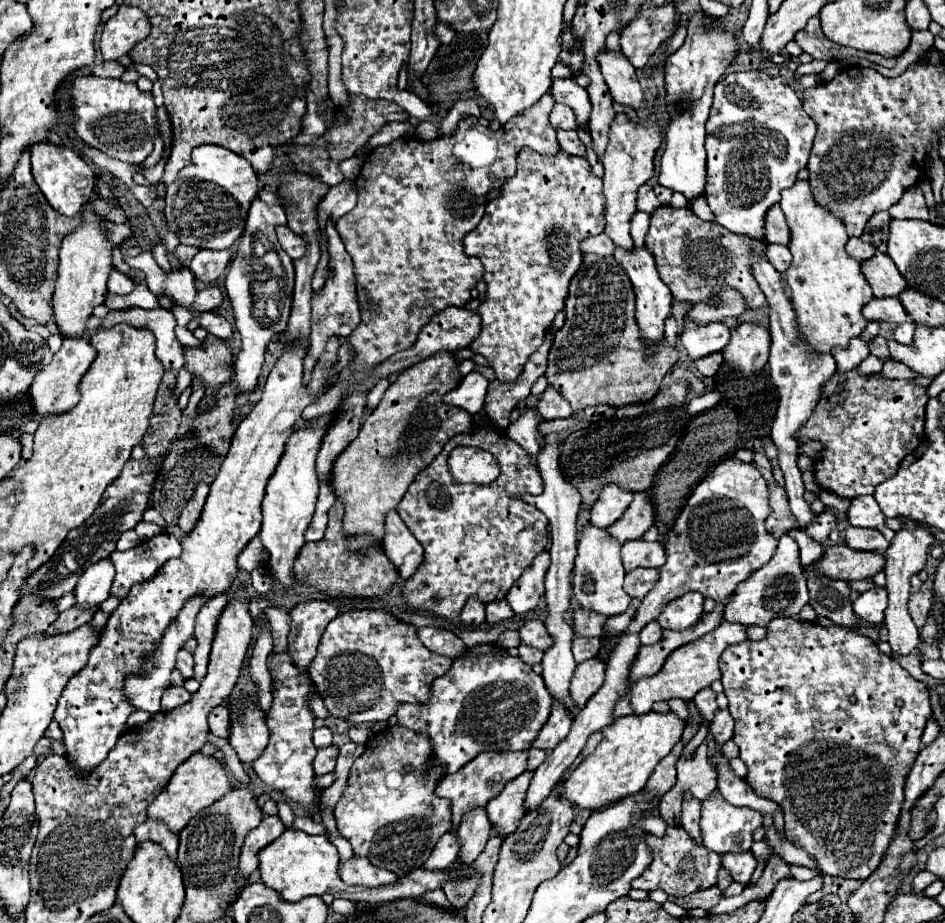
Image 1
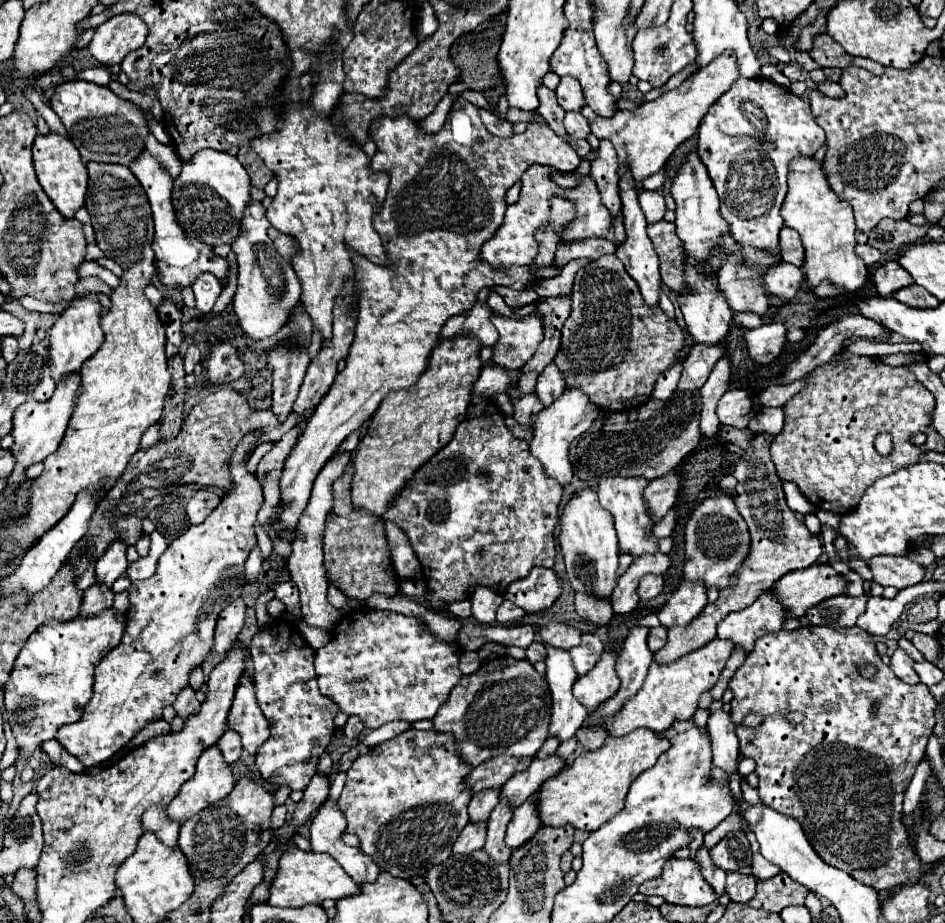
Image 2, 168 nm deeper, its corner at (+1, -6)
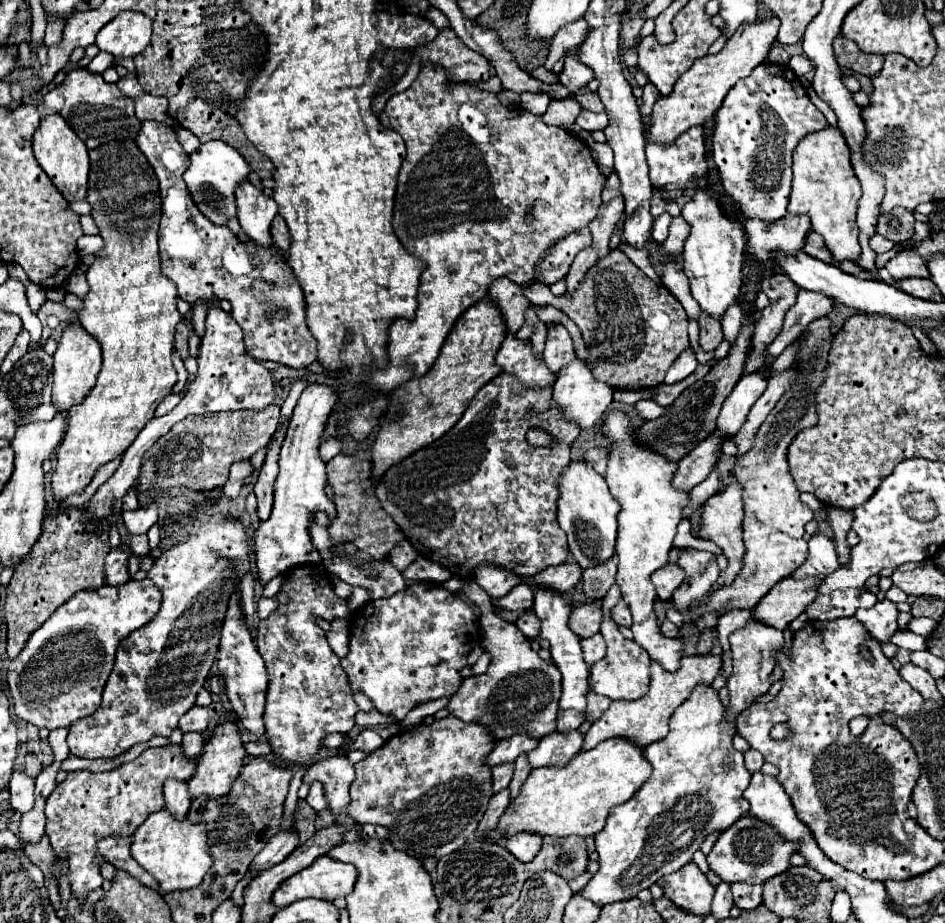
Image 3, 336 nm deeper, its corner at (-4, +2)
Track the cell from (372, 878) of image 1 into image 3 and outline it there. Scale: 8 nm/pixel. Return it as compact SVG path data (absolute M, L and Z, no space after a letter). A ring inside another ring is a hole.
M340 754L328 756L308 768L304 782L310 784L312 780L320 780L324 784L334 822L348 828L346 842L360 842L362 840L360 830L358 830L354 818L350 818L346 814L346 806L350 804L348 788L354 782L354 764L346 756L340 756Z

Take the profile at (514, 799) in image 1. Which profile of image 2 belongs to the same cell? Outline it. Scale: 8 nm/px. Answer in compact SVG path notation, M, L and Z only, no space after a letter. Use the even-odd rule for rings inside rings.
M549 756L545 760L533 758L531 766L525 772L517 772L513 778L509 778L509 782L505 782L505 786L501 786L501 800L509 802L509 806L521 806L533 792L539 790L539 786L559 774L565 766L565 760L557 758L557 756Z

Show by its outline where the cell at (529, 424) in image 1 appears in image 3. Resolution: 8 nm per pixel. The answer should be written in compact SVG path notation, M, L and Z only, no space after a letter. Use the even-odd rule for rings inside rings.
M508 334L498 356L496 364L504 368L504 372L514 374L526 386L552 386L556 374L538 358L530 346L530 340L516 340L514 334Z

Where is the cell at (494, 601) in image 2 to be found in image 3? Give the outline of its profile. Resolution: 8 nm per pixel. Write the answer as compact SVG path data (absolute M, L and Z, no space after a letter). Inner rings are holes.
M478 566L474 570L474 582L492 598L502 598L506 592L510 592L514 586L522 584L522 578L518 574L506 574L506 570L498 570L498 566Z

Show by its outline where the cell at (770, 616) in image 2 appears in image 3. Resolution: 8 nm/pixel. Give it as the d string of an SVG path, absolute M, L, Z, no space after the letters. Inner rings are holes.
M750 620L746 628L736 630L730 636L730 648L732 648L732 676L728 678L728 692L730 692L730 708L726 710L728 720L736 720L736 716L746 710L758 696L766 694L772 686L770 674L776 666L774 662L774 650L780 650L784 644L784 634L776 628L764 626L758 620Z

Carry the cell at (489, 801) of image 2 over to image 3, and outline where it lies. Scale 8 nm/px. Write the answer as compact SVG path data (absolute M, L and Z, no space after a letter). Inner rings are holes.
M512 764L492 768L492 784L494 784L494 792L500 792L502 788L508 788L512 776L514 776L514 766L512 766Z

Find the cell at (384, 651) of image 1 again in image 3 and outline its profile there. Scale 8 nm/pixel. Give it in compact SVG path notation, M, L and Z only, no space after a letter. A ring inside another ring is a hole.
M418 582L390 598L368 602L352 614L350 624L350 654L342 658L342 668L348 672L350 686L354 692L364 692L380 714L396 720L402 720L412 708L424 702L444 696L450 698L460 688L460 670L466 666L468 654L478 644L480 628L470 602L458 598L454 592L448 592L440 584L430 582Z

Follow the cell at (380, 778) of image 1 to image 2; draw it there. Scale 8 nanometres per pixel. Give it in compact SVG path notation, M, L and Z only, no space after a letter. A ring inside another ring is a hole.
M405 730L393 740L373 746L347 770L347 782L337 802L347 818L347 832L359 838L359 850L371 856L381 872L389 872L403 880L423 876L429 868L451 856L455 838L461 834L465 824L469 824L467 804L471 800L471 788L465 784L469 772L471 768L459 758L451 734L435 730Z

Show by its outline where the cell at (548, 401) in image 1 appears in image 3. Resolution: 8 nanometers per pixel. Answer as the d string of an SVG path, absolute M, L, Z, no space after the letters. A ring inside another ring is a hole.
M548 324L546 348L544 348L544 362L550 370L558 372L564 364L574 360L574 344L568 330L562 324Z

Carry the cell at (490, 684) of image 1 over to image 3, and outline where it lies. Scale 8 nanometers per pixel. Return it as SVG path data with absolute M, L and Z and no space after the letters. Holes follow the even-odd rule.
M474 580L464 588L464 594L482 608L480 646L490 654L492 662L486 674L470 676L462 682L458 692L450 698L450 714L464 722L478 722L490 728L498 740L512 738L514 734L528 734L540 740L542 736L554 732L562 694L562 678L558 668L552 662L544 662L514 624L492 612L488 594Z

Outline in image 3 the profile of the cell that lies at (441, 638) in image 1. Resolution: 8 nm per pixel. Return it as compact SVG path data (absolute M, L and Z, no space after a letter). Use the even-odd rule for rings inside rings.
M316 516L310 518L310 540L314 542L314 548L320 552L322 564L326 566L326 570L330 574L338 576L342 582L346 582L350 586L360 586L360 588L368 590L372 600L388 598L406 588L402 572L394 564L390 564L390 560L378 562L378 560L370 558L370 554L362 554L356 546L350 546L350 542L330 542L330 534L326 534L326 530L328 530L328 526L316 524Z

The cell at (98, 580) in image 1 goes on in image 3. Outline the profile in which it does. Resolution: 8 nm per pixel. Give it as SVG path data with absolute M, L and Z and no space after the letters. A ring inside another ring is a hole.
M152 502L152 504L146 504L146 506L140 506L138 510L134 512L122 512L122 518L124 518L124 524L126 528L130 530L130 534L144 534L150 530L150 526L154 526L158 522L158 506Z

